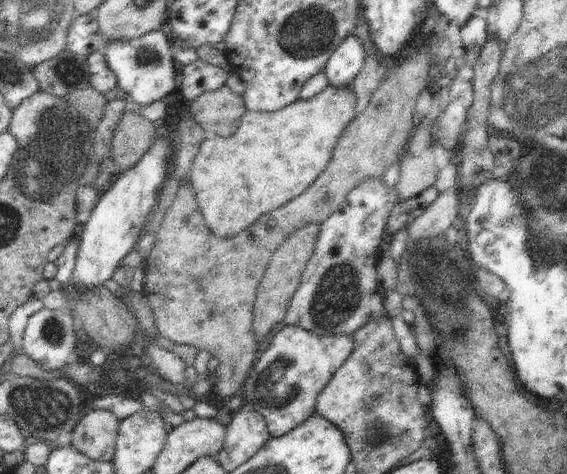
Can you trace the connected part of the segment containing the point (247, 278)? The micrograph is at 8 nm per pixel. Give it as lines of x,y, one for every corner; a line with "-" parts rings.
399,58
399,62
388,71
384,81
373,93
367,108
345,127
327,168
317,180
291,202
265,213
239,236
222,239
207,230
191,184
179,187
164,216
159,219
154,217
150,221
147,231
154,231
156,240
149,257
144,260
145,282
140,296
145,296
150,301
161,336
178,345
196,346
201,352
218,358
220,363
212,380
213,391
226,401
241,392
250,369
259,357
253,332
254,302
257,289
275,251
297,229
310,224
321,225
340,209
341,203
357,185
371,177
381,179
387,169
402,157
411,138
409,132
414,127
412,116
418,96
425,90
429,80
429,70
425,70
427,60
429,58

